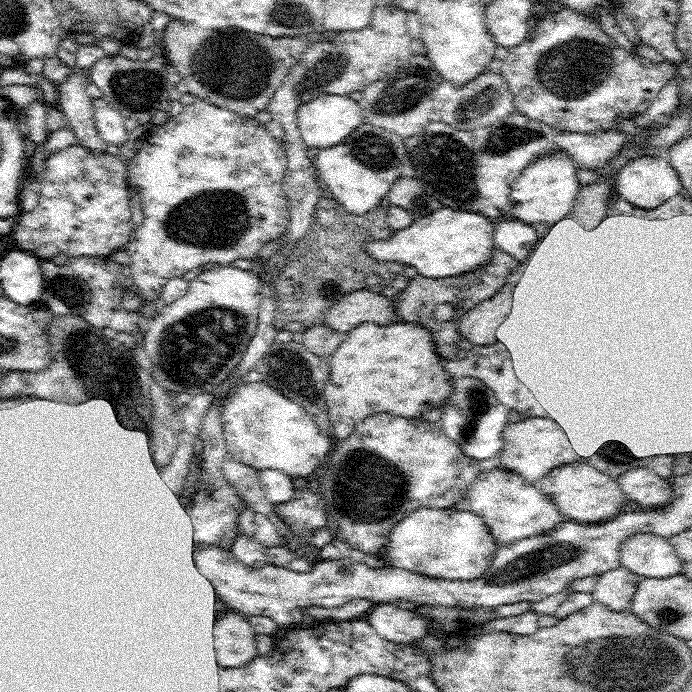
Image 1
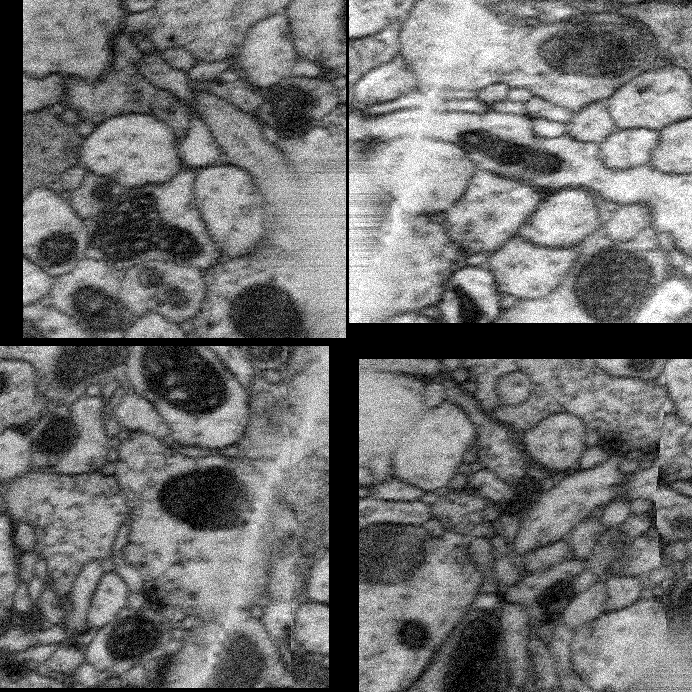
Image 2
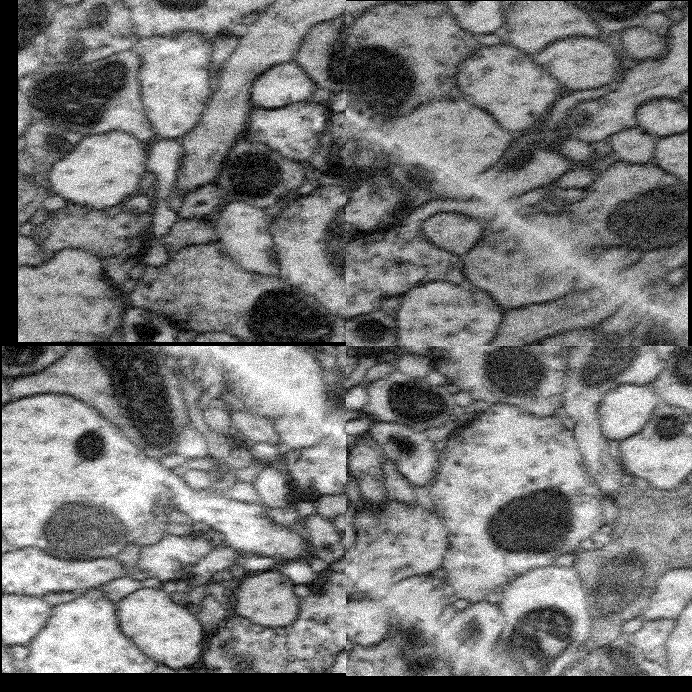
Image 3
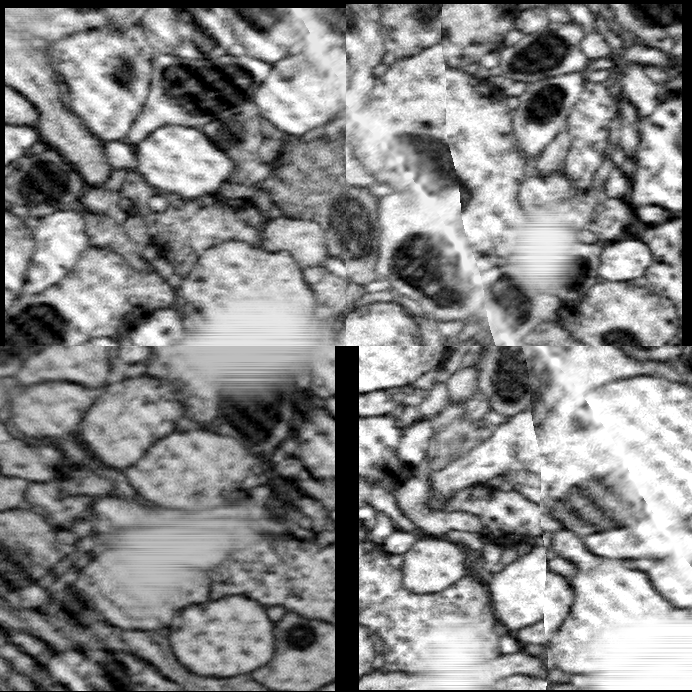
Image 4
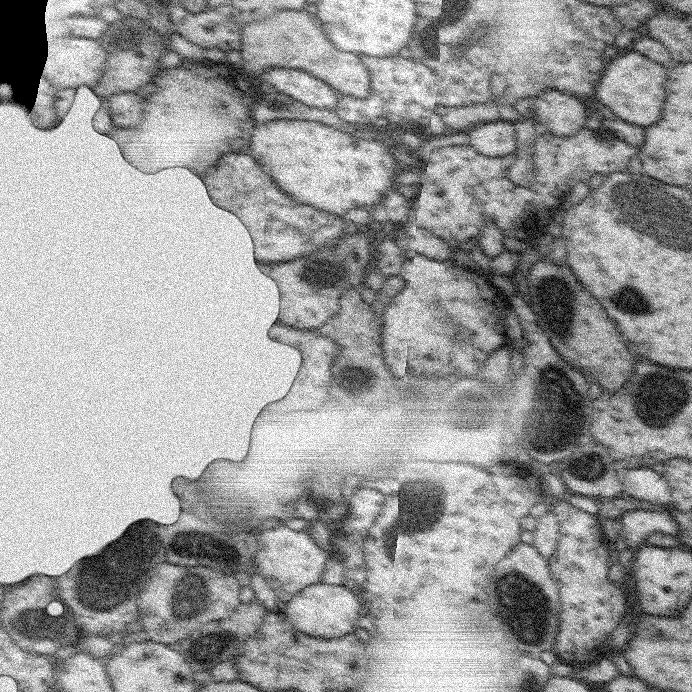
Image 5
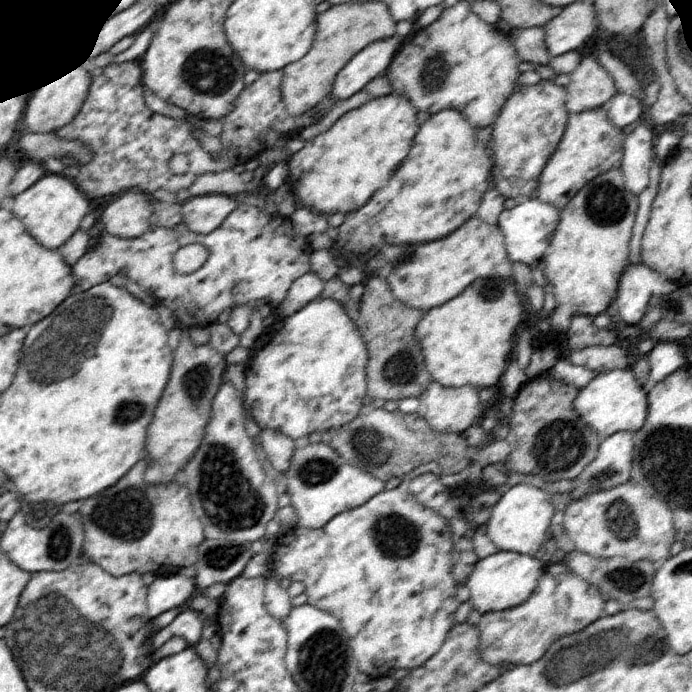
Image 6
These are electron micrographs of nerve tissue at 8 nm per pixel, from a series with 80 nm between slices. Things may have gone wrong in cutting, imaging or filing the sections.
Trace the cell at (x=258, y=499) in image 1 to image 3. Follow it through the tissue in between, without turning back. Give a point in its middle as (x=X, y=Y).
(x=259, y=430)

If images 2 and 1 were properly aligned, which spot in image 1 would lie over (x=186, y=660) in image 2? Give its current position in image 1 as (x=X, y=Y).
(x=180, y=59)

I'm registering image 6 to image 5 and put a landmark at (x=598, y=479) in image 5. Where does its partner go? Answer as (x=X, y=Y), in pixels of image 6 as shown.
(x=211, y=570)

